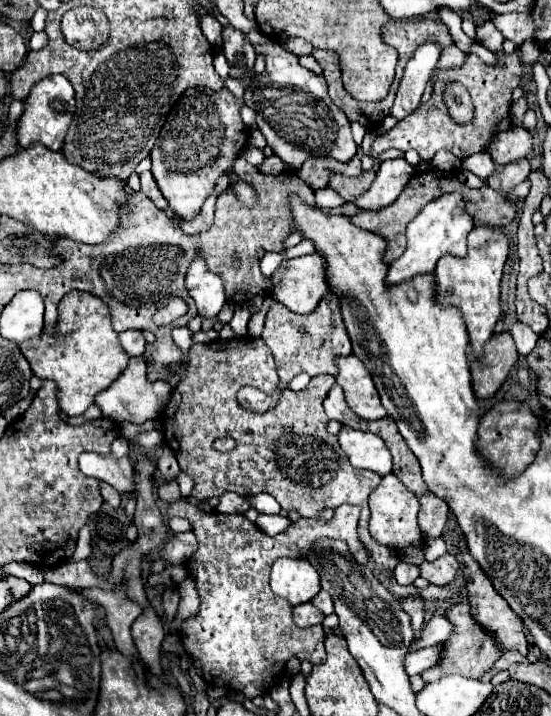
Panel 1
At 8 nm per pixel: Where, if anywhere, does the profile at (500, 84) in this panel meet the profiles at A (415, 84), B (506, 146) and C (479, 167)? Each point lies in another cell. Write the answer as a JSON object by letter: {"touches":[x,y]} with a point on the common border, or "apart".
{"A":{"touches":[409,114]},"B":{"touches":[495,134]},"C":{"touches":[473,154]}}

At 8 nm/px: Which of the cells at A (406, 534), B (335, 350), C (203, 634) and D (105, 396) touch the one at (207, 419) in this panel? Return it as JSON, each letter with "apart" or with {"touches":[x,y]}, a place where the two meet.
{"A":{"touches":[369,520]},"B":{"touches":[273,360]},"C":{"touches":[357,526]},"D":{"touches":[167,404]}}

